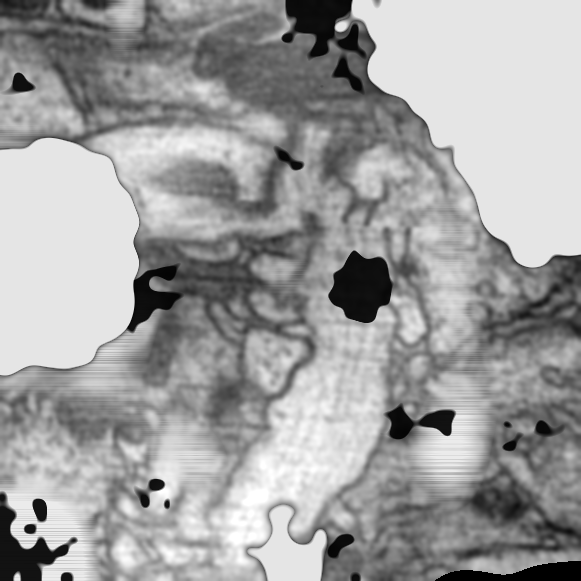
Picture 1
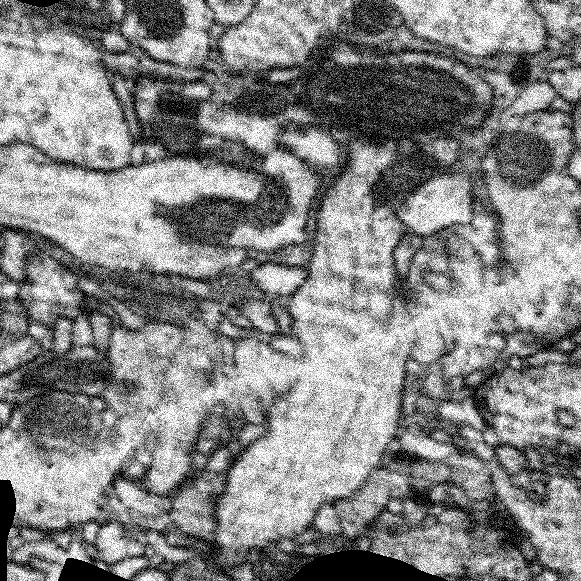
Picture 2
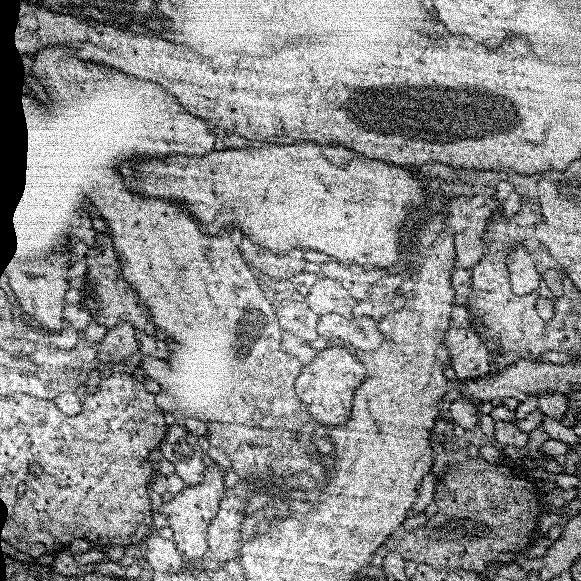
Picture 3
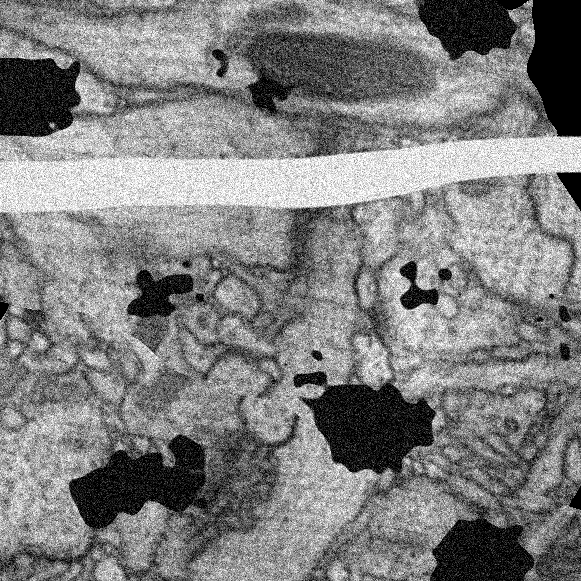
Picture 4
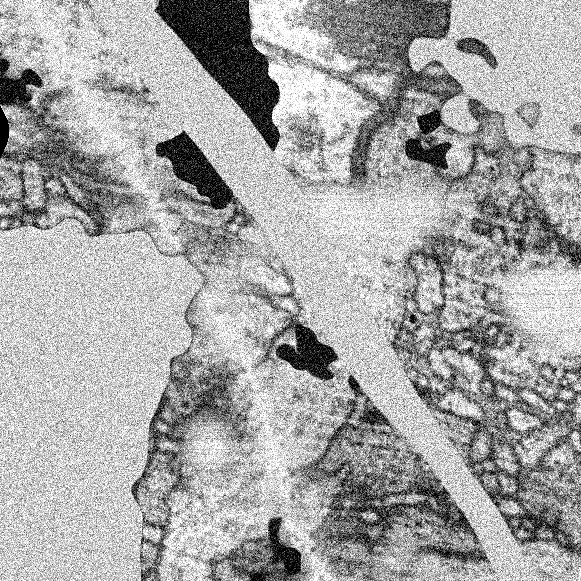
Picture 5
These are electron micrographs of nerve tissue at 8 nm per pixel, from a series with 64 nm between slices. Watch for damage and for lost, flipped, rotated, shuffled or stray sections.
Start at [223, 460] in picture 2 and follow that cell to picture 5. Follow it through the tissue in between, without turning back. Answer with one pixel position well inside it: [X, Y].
[163, 444]

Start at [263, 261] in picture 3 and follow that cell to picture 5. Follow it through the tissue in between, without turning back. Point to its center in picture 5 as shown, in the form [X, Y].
[215, 215]

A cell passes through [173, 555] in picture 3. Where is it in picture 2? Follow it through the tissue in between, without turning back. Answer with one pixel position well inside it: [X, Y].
[114, 543]

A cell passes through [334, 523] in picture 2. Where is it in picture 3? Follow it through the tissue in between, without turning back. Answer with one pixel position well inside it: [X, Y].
[393, 565]

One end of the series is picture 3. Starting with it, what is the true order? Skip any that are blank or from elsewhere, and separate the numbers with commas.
3, 4, 5, 1, 2

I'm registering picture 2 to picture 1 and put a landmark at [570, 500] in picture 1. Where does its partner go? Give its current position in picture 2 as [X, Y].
[562, 540]

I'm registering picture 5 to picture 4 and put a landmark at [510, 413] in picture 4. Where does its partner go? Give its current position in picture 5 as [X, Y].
[548, 357]

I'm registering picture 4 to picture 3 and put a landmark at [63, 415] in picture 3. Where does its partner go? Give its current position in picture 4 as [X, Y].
[7, 426]

